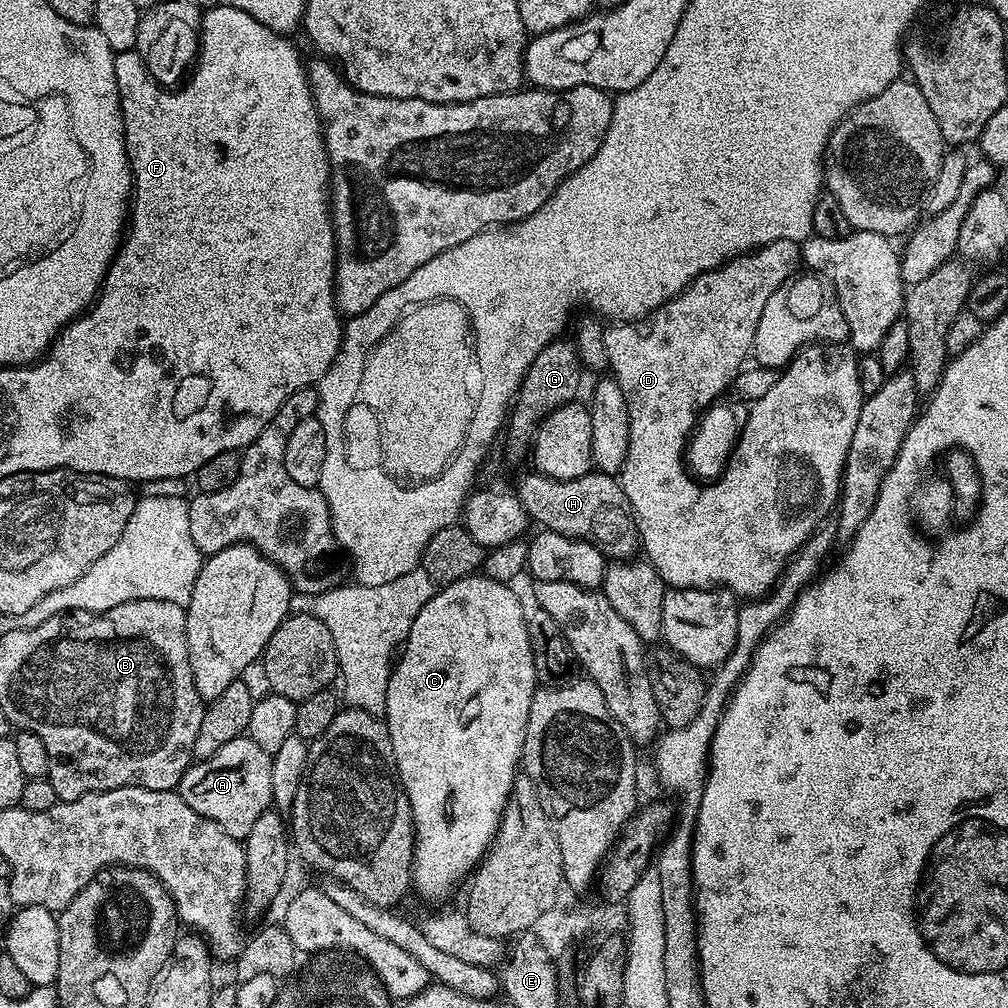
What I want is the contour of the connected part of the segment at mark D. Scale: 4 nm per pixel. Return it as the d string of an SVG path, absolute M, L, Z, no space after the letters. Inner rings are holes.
M797 241L770 242L745 255L735 256L721 268L711 268L708 272L702 273L693 284L688 285L673 300L666 301L651 316L635 322L616 322L605 327L604 341L608 355L608 368L618 382L618 386L622 386L622 394L626 398L626 410L630 414L630 446L626 450L626 462L618 474L618 479L630 502L632 514L636 518L643 555L648 563L658 570L665 585L673 588L727 588L729 592L735 592L740 598L763 598L777 587L784 569L788 567L788 561L800 551L806 538L810 538L812 532L831 517L828 516L831 512L833 515L837 511L840 490L844 482L846 458L850 454L850 442L858 426L860 407L866 399L858 386L857 353L853 352L847 343L813 343L796 353L790 361L788 376L784 376L784 380L780 380L780 384L776 384L776 388L772 388L772 392L768 392L768 396L760 400L760 408L752 412L752 424L748 424L748 432L744 432L744 444L740 444L740 452L736 452L736 460L732 460L732 472L728 472L728 480L724 480L720 488L708 488L708 492L700 492L700 488L692 488L692 484L684 480L684 472L680 472L680 460L676 460L676 456L680 456L680 440L684 440L684 432L688 432L688 424L692 424L692 412L696 412L696 408L700 408L704 400L712 400L712 396L716 396L718 385L724 384L724 380L732 376L732 368L736 368L736 364L740 364L740 359L746 358L753 351L755 331L758 329L766 300L787 280L797 275L801 264L802 248Z

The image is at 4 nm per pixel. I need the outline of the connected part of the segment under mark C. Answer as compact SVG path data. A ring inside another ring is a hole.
M473 574L470 576L464 576L458 582L453 584L443 585L439 590L435 592L430 598L430 602L426 602L426 606L422 606L422 610L418 610L418 618L414 618L414 626L410 626L410 634L405 638L402 647L398 652L398 659L395 661L392 669L392 676L388 680L388 689L386 690L386 706L384 707L383 715L386 717L386 723L388 725L388 733L390 734L390 742L392 743L392 749L394 750L394 758L396 763L394 765L396 775L398 777L398 783L406 794L409 806L412 807L412 823L414 825L414 851L412 853L412 884L414 888L421 892L428 900L444 900L452 892L452 887L463 878L467 877L469 873L473 871L483 860L485 852L488 847L491 846L491 842L495 837L496 831L499 829L500 816L503 814L504 807L507 804L508 795L511 793L512 784L518 777L518 769L522 764L522 757L524 755L524 739L526 738L526 722L530 718L530 702L534 698L536 689L538 687L538 681L536 678L536 671L534 670L534 654L530 650L530 634L528 633L528 617L526 615L526 607L522 601L516 597L516 592L505 581L493 578L491 575L480 576L481 574Z

